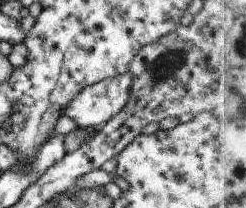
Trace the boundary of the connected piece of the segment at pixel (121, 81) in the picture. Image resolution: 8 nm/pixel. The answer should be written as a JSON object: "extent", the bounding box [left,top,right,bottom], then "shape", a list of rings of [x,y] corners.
{"extent":[63,73,131,130],"shape":[[[124,73],[112,80],[87,86],[68,103],[63,112],[78,129],[99,130],[126,105],[131,89],[131,76]]]}

